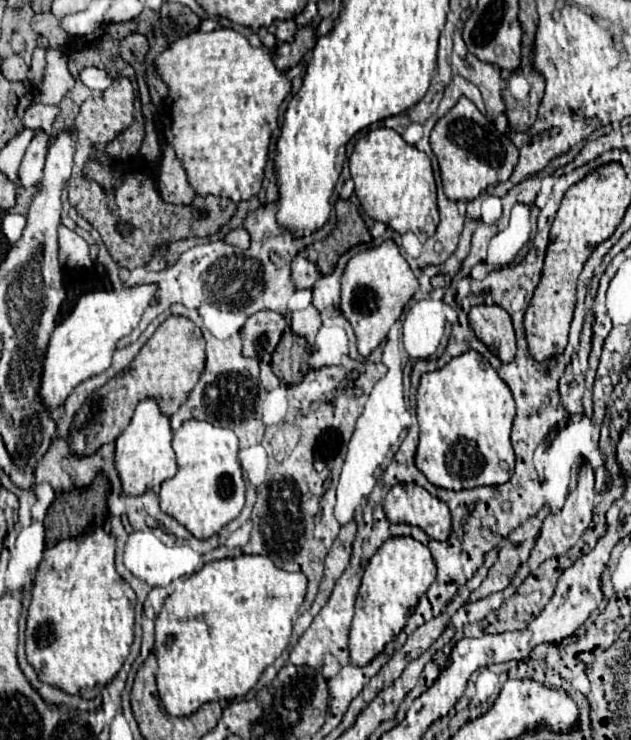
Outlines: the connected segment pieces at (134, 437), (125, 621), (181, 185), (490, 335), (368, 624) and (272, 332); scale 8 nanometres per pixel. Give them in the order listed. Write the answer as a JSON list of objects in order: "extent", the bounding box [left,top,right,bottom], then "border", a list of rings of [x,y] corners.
[{"extent":[115,398,177,496],"border":[[[153,398],[137,404],[129,426],[115,442],[115,468],[119,472],[121,488],[129,496],[141,496],[145,492],[159,492],[161,482],[177,474],[177,460],[171,448],[171,426],[169,418],[159,412]]]},{"extent":[25,528,135,700],"border":[[[91,528],[87,532],[83,532],[79,538],[75,540],[61,540],[57,542],[53,548],[45,550],[43,562],[35,574],[35,586],[31,592],[31,606],[29,606],[29,618],[27,618],[27,632],[25,632],[25,646],[27,646],[27,662],[35,668],[37,676],[41,682],[51,684],[53,688],[63,690],[65,694],[71,696],[81,696],[85,700],[93,700],[101,694],[101,690],[117,676],[117,672],[123,668],[125,658],[129,656],[131,644],[133,644],[133,636],[135,636],[135,592],[131,590],[131,586],[127,582],[121,580],[121,576],[115,570],[115,538],[111,534],[105,534],[103,528]]]},{"extent":[159,144,197,204],"border":[[[167,144],[163,148],[163,158],[159,168],[159,190],[163,200],[171,204],[191,204],[197,196],[185,176],[183,164],[179,162],[173,148]]]},{"extent":[469,306,517,364],"border":[[[473,306],[469,312],[469,324],[475,336],[493,350],[503,364],[509,364],[515,358],[517,344],[511,316],[501,306]]]},{"extent":[349,536,437,666],"border":[[[411,536],[391,538],[377,550],[365,568],[357,594],[355,618],[349,632],[349,652],[353,666],[367,666],[385,650],[389,640],[395,640],[399,630],[405,628],[411,610],[435,582],[435,576],[437,568],[429,548]]]},{"extent":[241,310,287,362],"border":[[[269,310],[253,314],[245,322],[243,332],[241,332],[245,358],[257,356],[263,362],[271,362],[271,354],[275,352],[285,326],[287,326],[287,322],[285,322],[283,314],[269,312]]]}]

